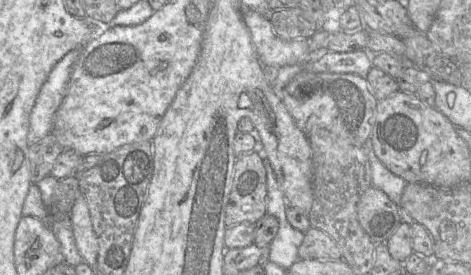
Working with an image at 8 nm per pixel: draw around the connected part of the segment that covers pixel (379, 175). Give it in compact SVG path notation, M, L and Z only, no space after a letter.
M370 137L362 146L371 164L371 184L372 186L384 191L388 197L397 205L401 222L412 225L415 220L402 207L401 198L403 190L408 183L402 177L391 172L376 156Z

